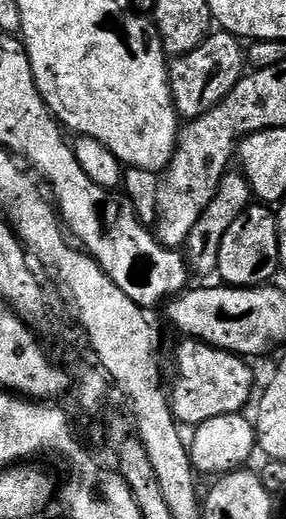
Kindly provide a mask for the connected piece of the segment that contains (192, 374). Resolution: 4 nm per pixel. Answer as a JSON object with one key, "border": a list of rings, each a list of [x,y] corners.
{"border":[[[186,339],[183,342],[178,349],[178,378],[174,381],[174,393],[172,389],[175,422],[195,427],[216,416],[242,413],[250,396],[251,401],[255,396],[251,362],[204,341]]]}

